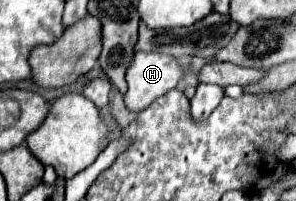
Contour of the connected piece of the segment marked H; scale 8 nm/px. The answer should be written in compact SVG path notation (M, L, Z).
M137 52L127 72L125 104L129 110L143 110L165 92L177 88L183 80L185 68L175 56L159 52Z

